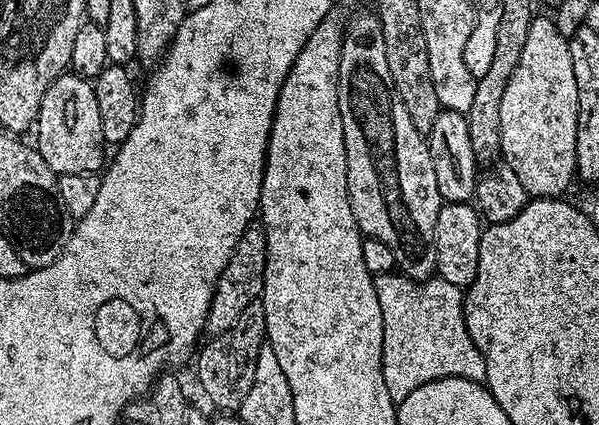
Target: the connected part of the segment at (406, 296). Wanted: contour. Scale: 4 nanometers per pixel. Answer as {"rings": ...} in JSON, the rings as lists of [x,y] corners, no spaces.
{"rings":[[[401,271],[380,273],[374,278],[380,315],[384,315],[382,370],[384,385],[395,403],[408,399],[416,387],[436,379],[463,377],[485,382],[486,364],[468,335],[464,319],[463,286],[448,283],[437,275],[426,281],[414,281]]]}

